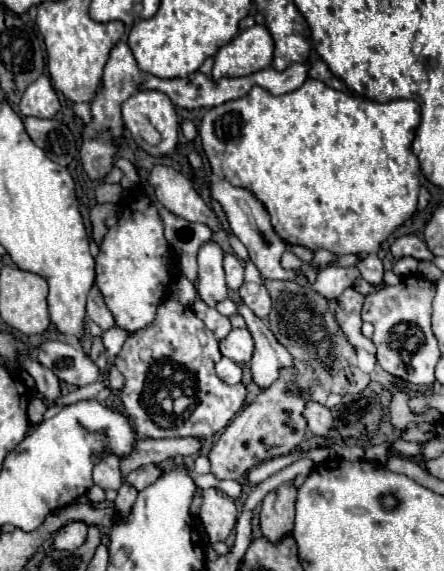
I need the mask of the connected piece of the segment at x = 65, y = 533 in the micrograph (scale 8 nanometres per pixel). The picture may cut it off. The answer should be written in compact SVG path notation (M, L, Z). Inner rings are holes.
M70 522L64 528L58 530L54 538L54 548L58 550L76 550L80 544L84 544L88 532L88 524L84 522Z

